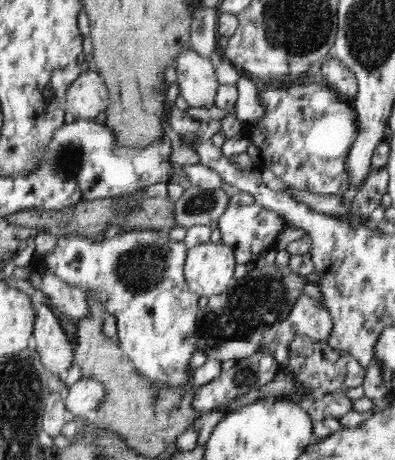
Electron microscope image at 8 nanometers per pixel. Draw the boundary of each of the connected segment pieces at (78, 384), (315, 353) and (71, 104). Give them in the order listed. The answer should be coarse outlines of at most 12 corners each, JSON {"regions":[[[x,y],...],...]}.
{"regions":[[[81,377],[64,398],[69,418],[92,415],[106,395],[103,384]],[[296,335],[288,368],[321,394],[356,388],[356,358]],[[93,69],[68,87],[65,110],[77,120],[106,110],[109,92]]]}

